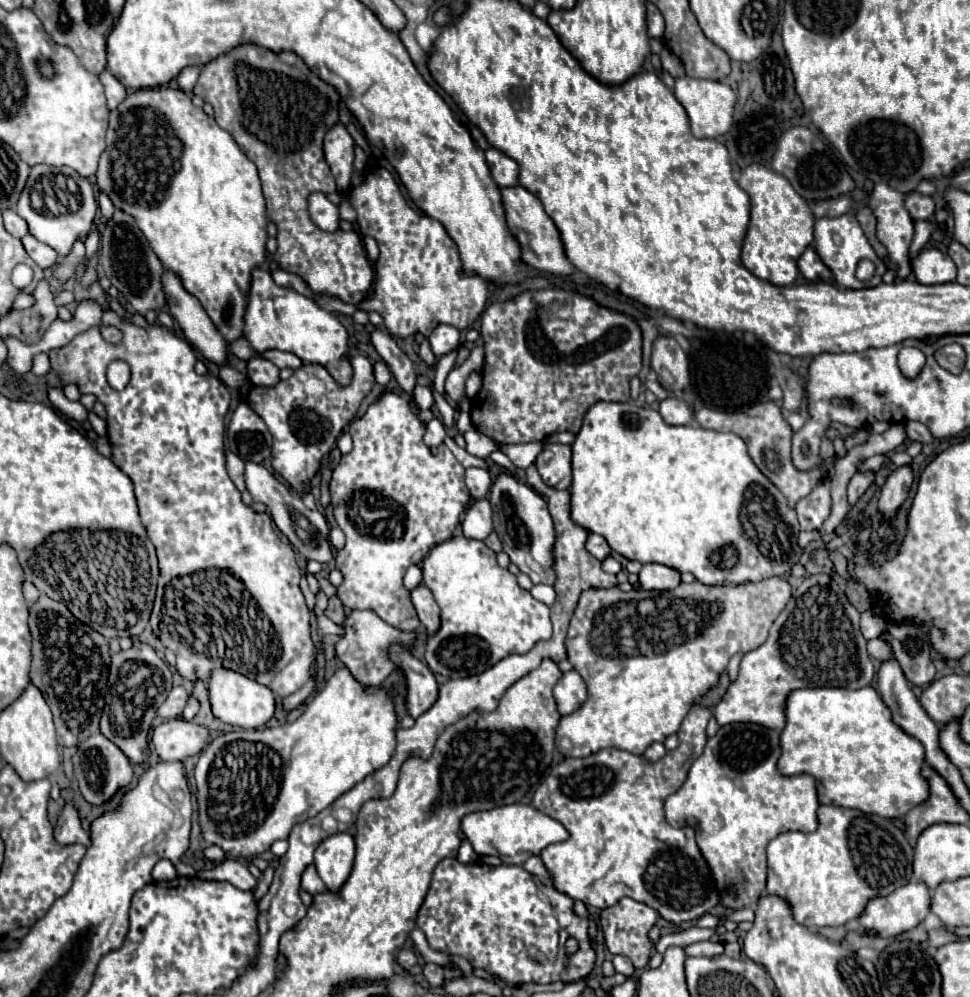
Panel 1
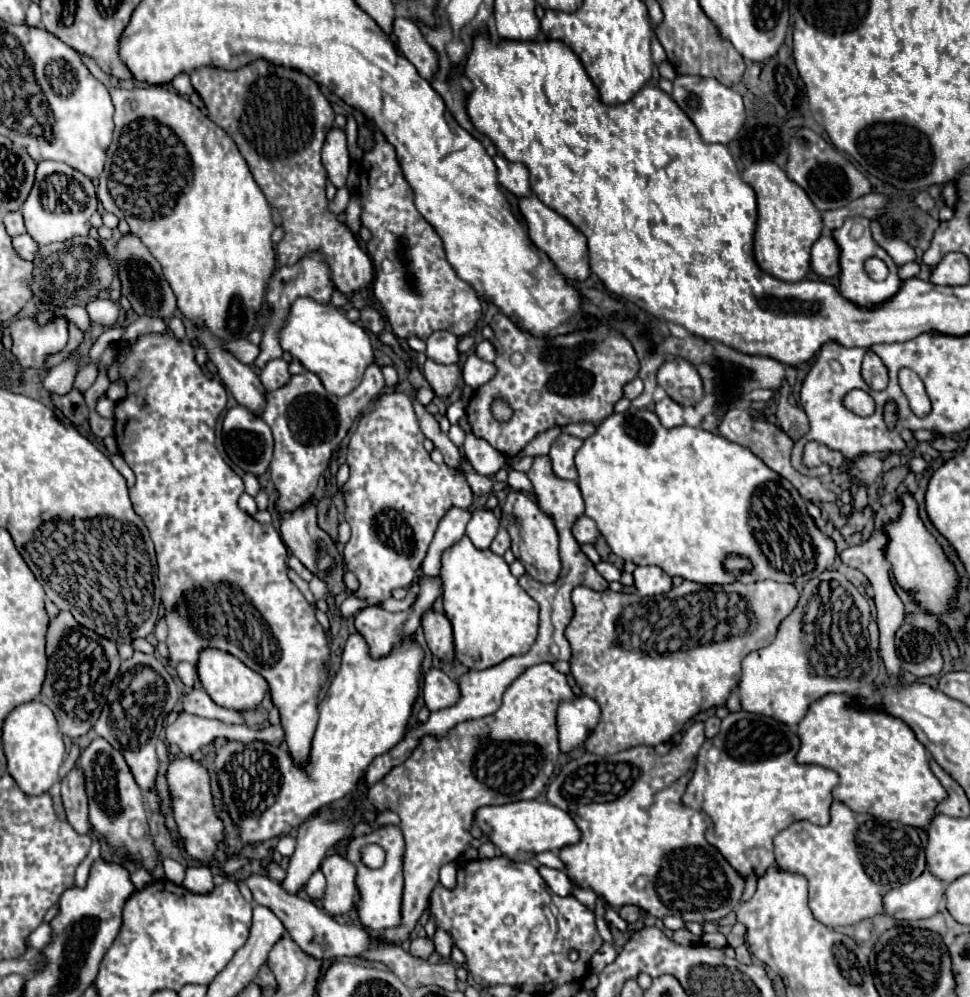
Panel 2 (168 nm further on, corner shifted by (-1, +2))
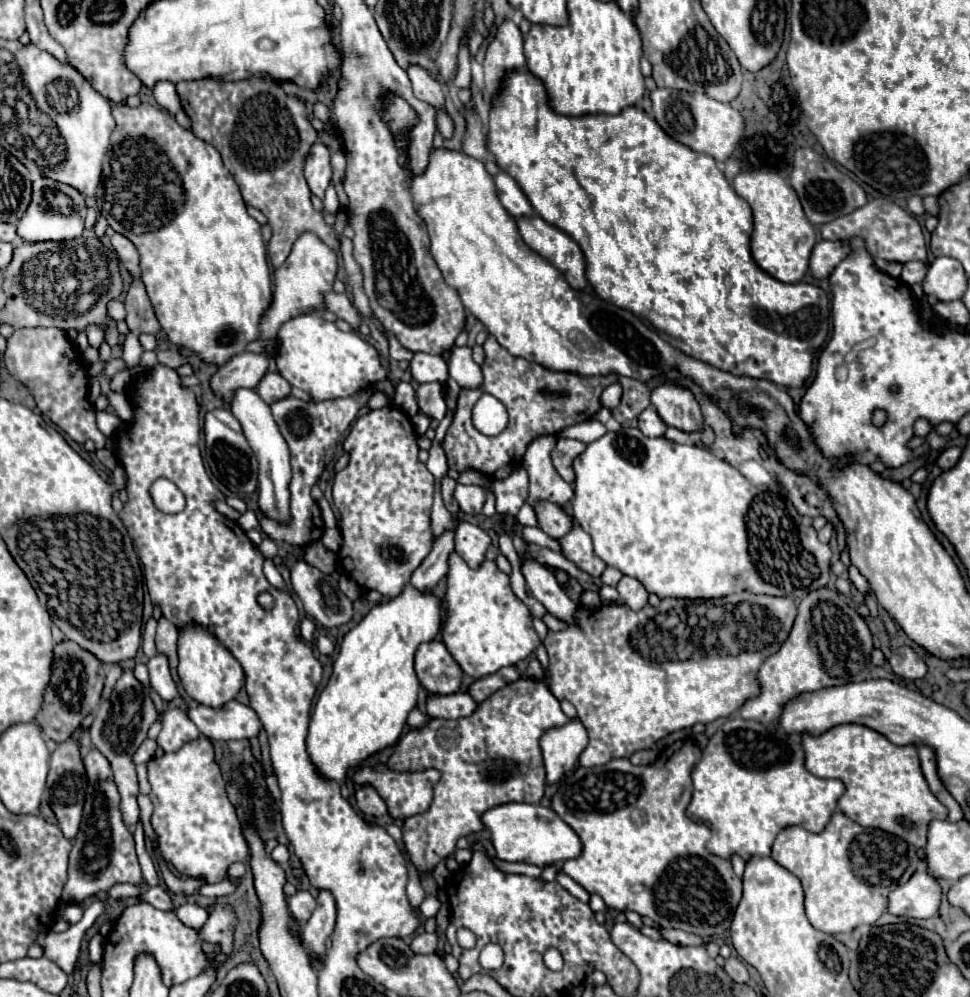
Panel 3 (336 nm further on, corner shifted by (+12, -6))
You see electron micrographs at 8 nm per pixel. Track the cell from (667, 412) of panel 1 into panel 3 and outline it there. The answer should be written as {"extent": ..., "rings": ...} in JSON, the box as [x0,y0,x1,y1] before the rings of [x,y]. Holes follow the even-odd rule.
{"extent":[639,407,667,437],"rings":[[[647,407],[641,415],[639,415],[639,429],[643,435],[647,437],[661,437],[667,429],[667,425],[659,419],[657,411],[653,407]]]}

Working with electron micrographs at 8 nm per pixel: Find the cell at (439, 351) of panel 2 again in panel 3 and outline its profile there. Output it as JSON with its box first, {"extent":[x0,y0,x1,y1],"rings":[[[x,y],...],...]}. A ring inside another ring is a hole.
{"extent":[411,353,447,383],"rings":[[[415,353],[411,359],[411,375],[417,383],[445,383],[447,381],[447,363],[439,355]]]}

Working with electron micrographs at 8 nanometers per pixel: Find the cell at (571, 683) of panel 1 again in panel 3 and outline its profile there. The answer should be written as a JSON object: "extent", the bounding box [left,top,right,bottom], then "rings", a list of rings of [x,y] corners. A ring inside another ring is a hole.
{"extent":[541,719,587,785],"rings":[[[571,719],[563,727],[555,727],[541,737],[541,751],[545,759],[547,783],[555,785],[567,771],[571,771],[587,747],[587,731],[579,719]]]}

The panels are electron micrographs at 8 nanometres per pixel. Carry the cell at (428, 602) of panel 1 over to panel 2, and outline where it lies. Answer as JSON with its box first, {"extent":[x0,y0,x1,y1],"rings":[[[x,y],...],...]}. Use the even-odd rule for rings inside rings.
{"extent":[422,609,452,659],"rings":[[[428,609],[422,615],[422,629],[430,651],[440,659],[452,659],[452,627],[448,617]]]}

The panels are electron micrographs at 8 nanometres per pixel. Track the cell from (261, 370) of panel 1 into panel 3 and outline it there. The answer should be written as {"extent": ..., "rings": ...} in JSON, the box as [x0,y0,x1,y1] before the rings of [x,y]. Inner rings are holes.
{"extent":[257,373,291,405],"rings":[[[267,373],[261,379],[261,383],[257,387],[257,393],[267,405],[271,405],[279,399],[285,399],[291,393],[291,383],[287,379],[283,379],[279,373]]]}

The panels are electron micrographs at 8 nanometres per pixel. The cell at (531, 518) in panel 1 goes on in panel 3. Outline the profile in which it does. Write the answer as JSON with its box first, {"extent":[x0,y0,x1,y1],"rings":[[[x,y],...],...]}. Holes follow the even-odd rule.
{"extent":[521,557,577,625],"rings":[[[527,557],[521,571],[525,575],[527,587],[531,589],[531,595],[537,601],[541,601],[553,617],[563,619],[567,625],[573,625],[575,613],[577,613],[577,603],[559,587],[553,573],[547,571],[541,563],[533,561],[531,557]]]}

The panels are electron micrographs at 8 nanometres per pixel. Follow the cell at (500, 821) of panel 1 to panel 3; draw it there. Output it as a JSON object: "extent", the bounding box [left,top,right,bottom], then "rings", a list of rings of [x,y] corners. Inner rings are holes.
{"extent":[481,803,583,867],"rings":[[[505,803],[491,807],[481,819],[485,823],[485,829],[491,833],[497,857],[503,861],[523,861],[545,867],[557,861],[575,859],[583,849],[579,835],[551,807],[531,803]]]}

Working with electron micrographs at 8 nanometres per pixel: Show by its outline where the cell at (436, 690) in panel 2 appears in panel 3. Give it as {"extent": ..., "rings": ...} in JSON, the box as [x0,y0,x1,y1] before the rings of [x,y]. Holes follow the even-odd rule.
{"extent":[427,693,477,719],"rings":[[[469,693],[453,695],[429,695],[427,697],[427,715],[441,719],[459,719],[469,717],[477,709],[477,701]]]}

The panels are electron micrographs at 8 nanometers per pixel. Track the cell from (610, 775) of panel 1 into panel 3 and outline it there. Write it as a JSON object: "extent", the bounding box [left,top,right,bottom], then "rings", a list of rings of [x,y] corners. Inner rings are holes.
{"extent":[551,741,741,937],"rings":[[[675,741],[653,765],[631,765],[629,759],[613,759],[601,767],[577,767],[569,773],[551,807],[557,815],[581,835],[583,853],[577,859],[565,861],[563,871],[589,893],[603,897],[609,909],[625,911],[627,907],[639,915],[653,919],[665,929],[683,929],[699,937],[715,937],[731,927],[733,913],[741,901],[741,879],[733,873],[731,861],[707,851],[711,831],[685,815],[691,801],[691,771],[701,759],[701,749],[691,741]]]}

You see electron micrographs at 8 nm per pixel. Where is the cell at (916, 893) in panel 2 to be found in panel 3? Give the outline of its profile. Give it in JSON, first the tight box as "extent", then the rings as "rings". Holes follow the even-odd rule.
{"extent":[887,869,943,919],"rings":[[[921,869],[921,871],[915,871],[907,883],[891,891],[887,911],[893,915],[929,919],[937,915],[941,897],[943,897],[943,891],[937,879],[931,877],[927,869],[925,871]]]}

